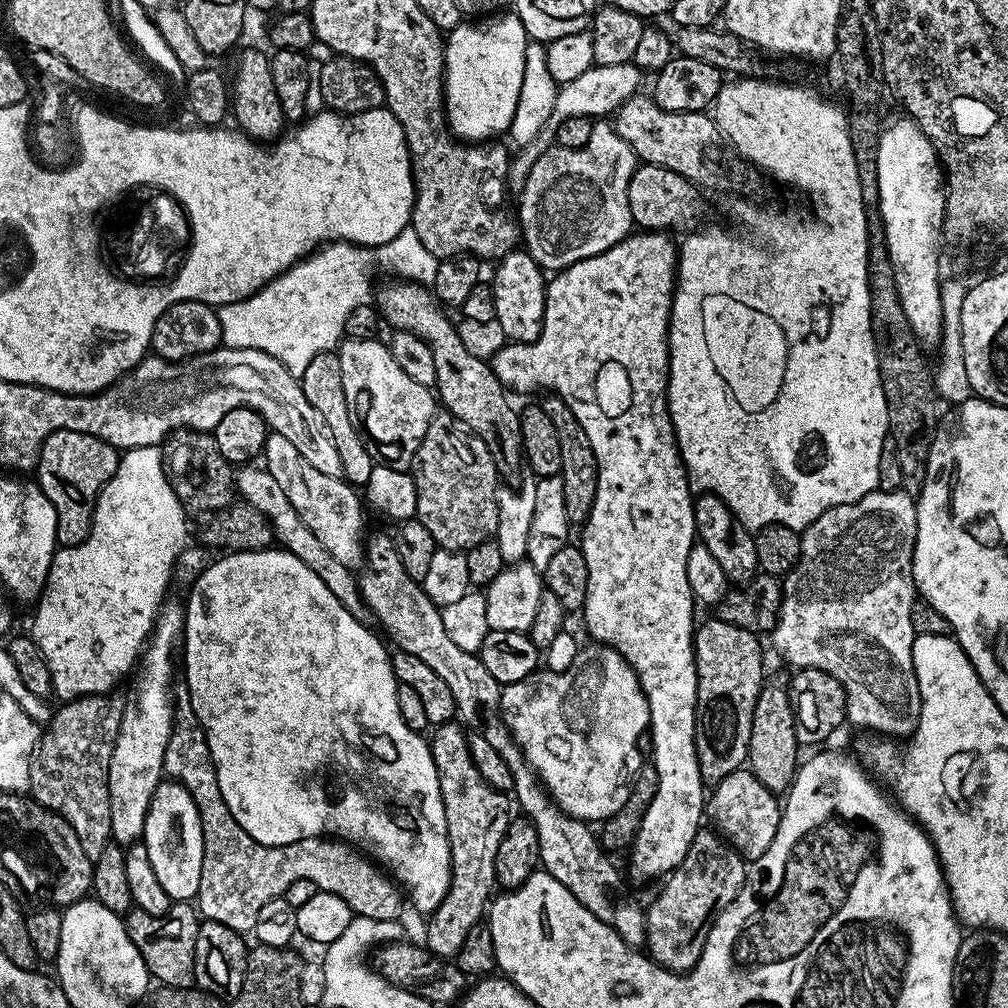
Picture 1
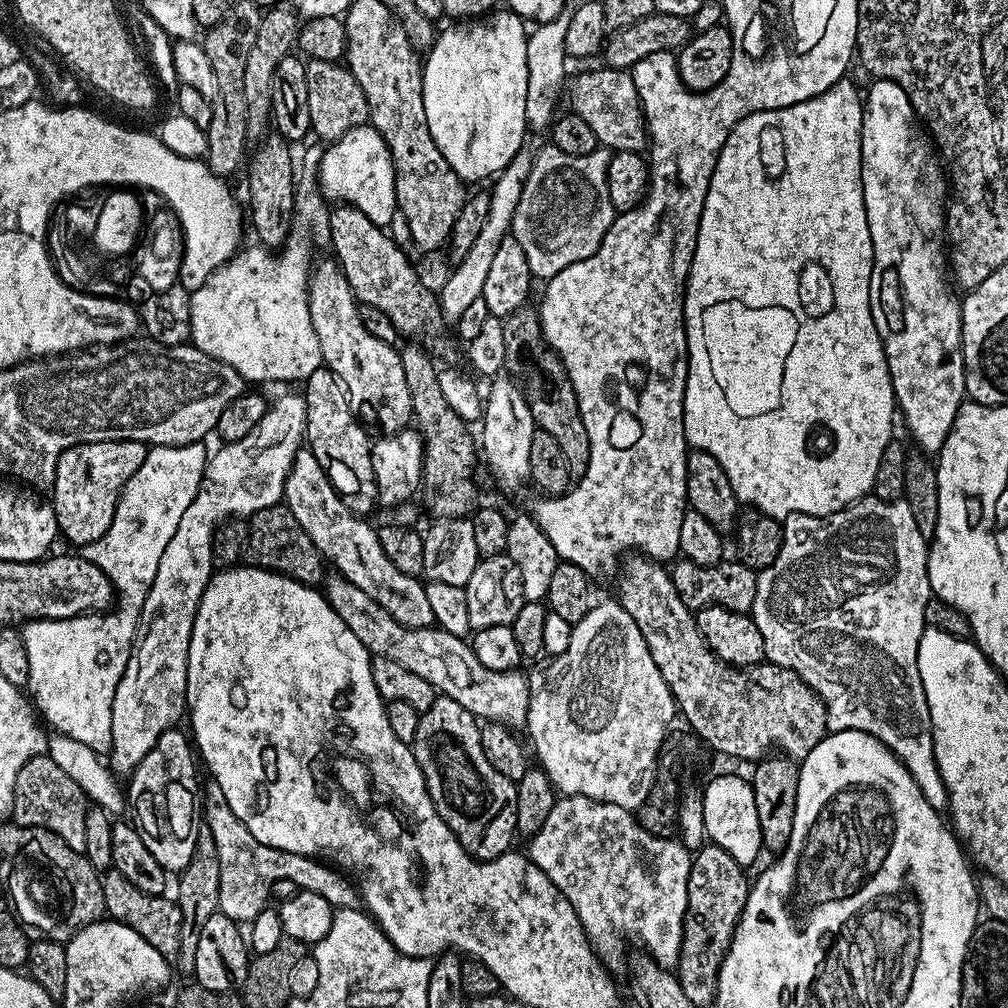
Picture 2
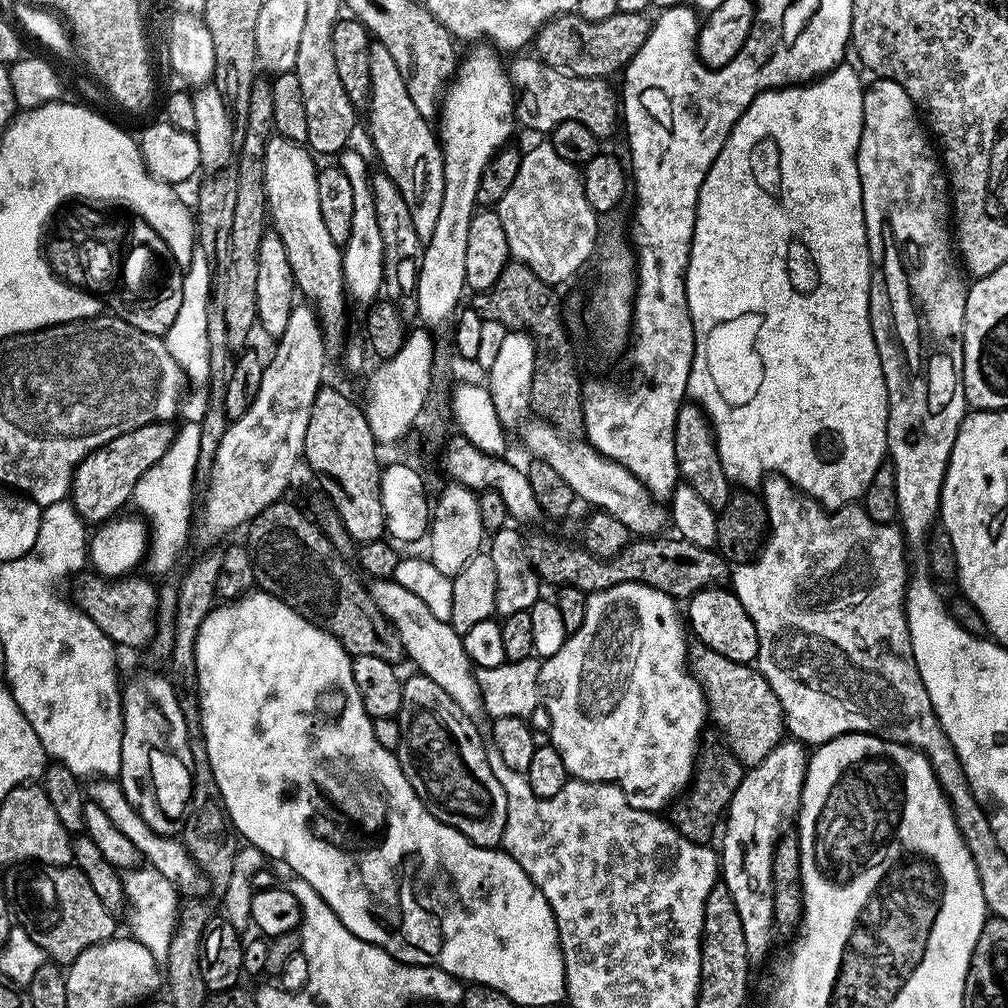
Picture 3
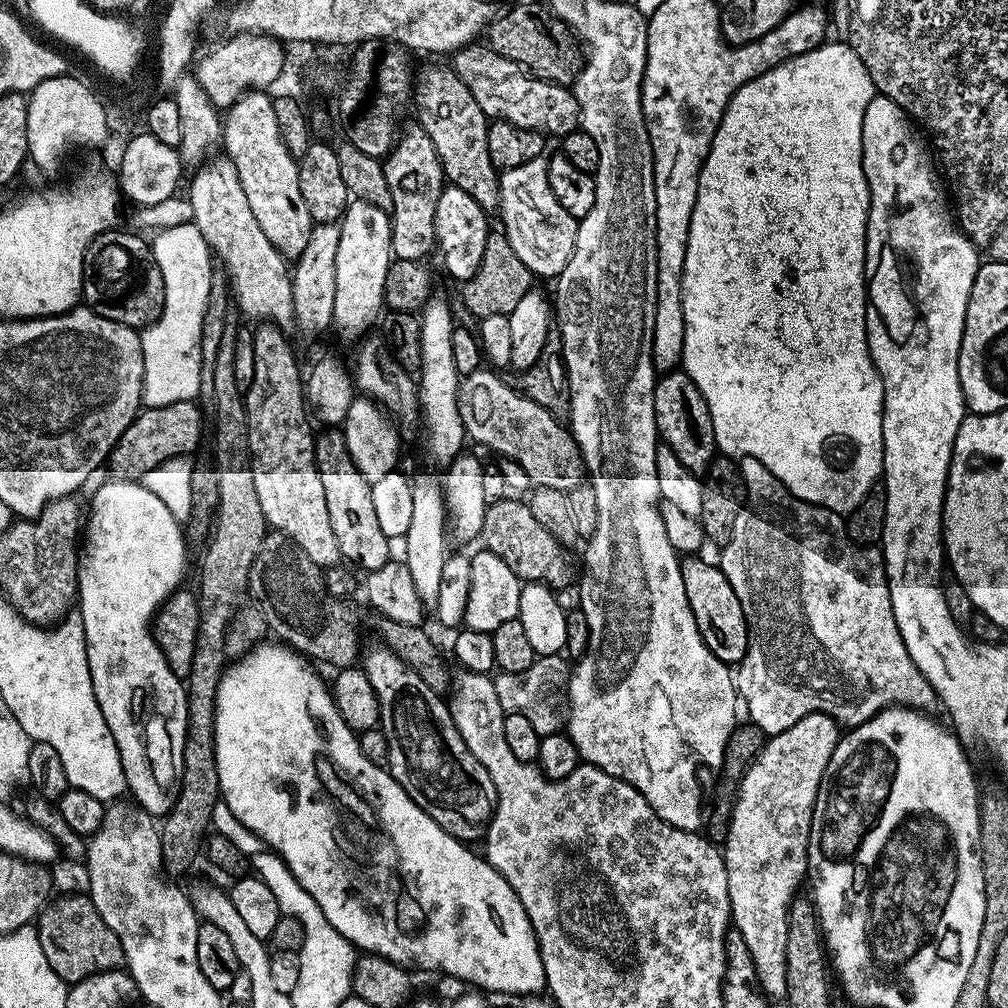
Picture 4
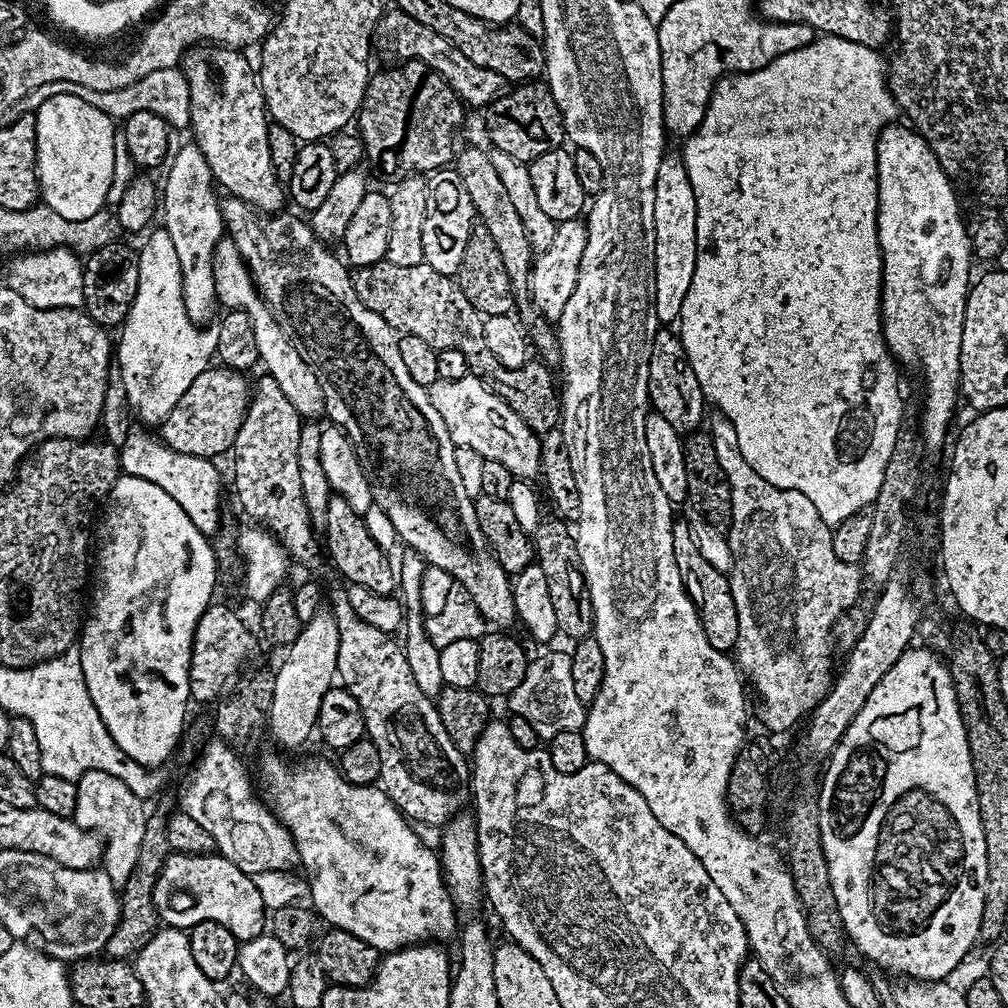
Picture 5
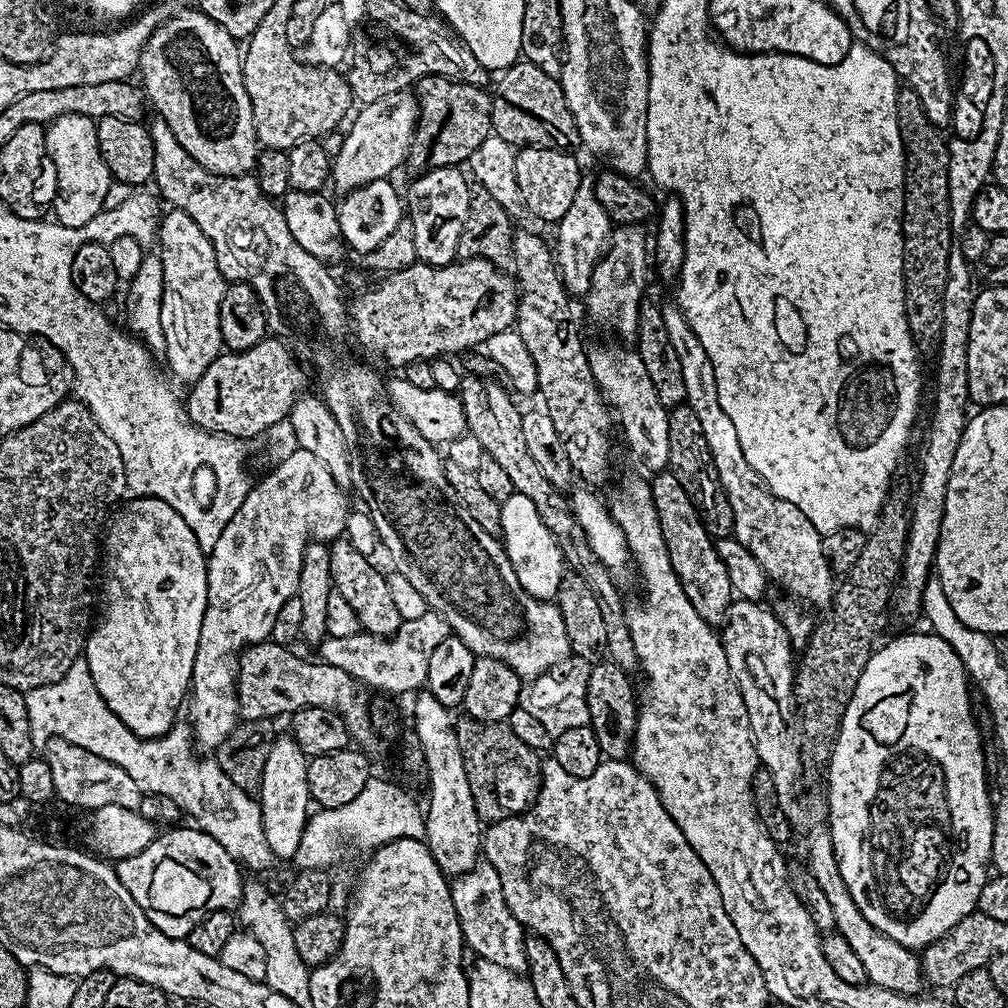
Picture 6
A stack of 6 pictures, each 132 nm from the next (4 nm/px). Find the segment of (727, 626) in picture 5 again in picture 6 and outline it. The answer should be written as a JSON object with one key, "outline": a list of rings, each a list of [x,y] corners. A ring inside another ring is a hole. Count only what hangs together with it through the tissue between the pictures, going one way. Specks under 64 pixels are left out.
{"outline":[[[672,471],[655,473],[650,483],[652,496],[656,500],[658,522],[662,526],[662,538],[666,538],[666,550],[686,598],[690,598],[694,610],[698,610],[698,618],[713,626],[723,625],[734,593],[730,574],[726,574],[726,566],[722,566],[722,558],[718,558],[716,540],[706,530],[706,526],[702,526],[702,518],[694,502],[690,502],[686,490],[678,486],[678,478],[674,478]]]}

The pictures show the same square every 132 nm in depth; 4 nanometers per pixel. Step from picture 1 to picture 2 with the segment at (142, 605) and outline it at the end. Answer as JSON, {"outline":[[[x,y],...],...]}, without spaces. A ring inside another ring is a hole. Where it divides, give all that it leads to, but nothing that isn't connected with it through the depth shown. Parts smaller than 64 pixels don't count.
{"outline":[[[197,442],[149,447],[146,462],[134,470],[134,478],[130,478],[122,490],[114,510],[114,522],[110,522],[110,530],[106,530],[98,542],[83,545],[82,555],[106,574],[118,593],[115,607],[99,614],[85,614],[66,620],[29,621],[23,625],[24,649],[28,659],[26,688],[35,711],[45,725],[53,724],[56,727],[53,729],[59,735],[69,736],[74,742],[82,742],[82,746],[90,746],[90,750],[95,752],[104,754],[112,747],[114,690],[126,670],[142,602],[146,602],[154,574],[158,574],[158,562],[170,538],[174,538],[174,530],[178,530],[178,521],[182,519],[182,514],[186,514],[186,506],[190,506],[190,502],[194,502],[194,494],[198,494],[198,486],[204,477],[204,468],[208,465],[210,455],[209,449],[204,449],[204,446]]]}

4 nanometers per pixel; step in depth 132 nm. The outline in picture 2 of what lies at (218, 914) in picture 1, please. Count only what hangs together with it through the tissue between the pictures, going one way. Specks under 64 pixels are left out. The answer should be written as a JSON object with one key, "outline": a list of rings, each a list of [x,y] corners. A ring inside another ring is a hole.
{"outline":[[[215,782],[205,783],[202,788],[202,822],[213,835],[218,862],[221,864],[221,881],[218,882],[219,911],[226,913],[231,920],[251,922],[258,913],[269,907],[271,887],[282,878],[293,879],[300,890],[322,894],[322,898],[326,898],[333,909],[357,907],[358,892],[347,875],[311,856],[290,854],[286,850],[258,842],[258,838],[254,838],[254,834],[246,830],[234,810],[230,810],[226,794],[222,794]]]}

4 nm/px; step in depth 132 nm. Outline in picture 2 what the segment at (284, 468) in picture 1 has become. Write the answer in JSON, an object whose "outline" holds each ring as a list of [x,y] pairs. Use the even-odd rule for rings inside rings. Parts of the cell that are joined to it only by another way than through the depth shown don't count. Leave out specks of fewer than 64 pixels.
{"outline":[[[311,450],[297,452],[290,466],[290,474],[286,478],[283,503],[288,505],[294,518],[298,518],[298,526],[310,534],[310,542],[320,551],[329,565],[332,564],[339,575],[345,576],[358,590],[363,590],[389,612],[395,620],[402,622],[407,628],[430,628],[436,624],[429,599],[426,598],[425,585],[415,576],[402,574],[390,558],[386,558],[386,550],[382,550],[379,531],[371,528],[363,516],[356,516],[340,501],[334,486],[326,478],[322,466],[318,466],[318,458],[314,458]]]}

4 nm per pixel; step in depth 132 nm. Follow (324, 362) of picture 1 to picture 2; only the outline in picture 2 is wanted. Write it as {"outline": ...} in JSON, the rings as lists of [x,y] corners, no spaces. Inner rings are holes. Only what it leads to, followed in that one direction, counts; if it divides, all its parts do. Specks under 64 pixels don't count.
{"outline":[[[326,366],[315,368],[303,381],[302,395],[306,402],[306,444],[318,458],[318,466],[326,474],[326,478],[334,486],[334,490],[340,496],[340,501],[345,504],[356,516],[367,517],[372,507],[377,507],[378,493],[376,491],[376,479],[374,478],[374,462],[372,461],[373,441],[368,440],[369,433],[363,424],[356,419],[352,407],[348,404],[348,393],[340,379]]]}

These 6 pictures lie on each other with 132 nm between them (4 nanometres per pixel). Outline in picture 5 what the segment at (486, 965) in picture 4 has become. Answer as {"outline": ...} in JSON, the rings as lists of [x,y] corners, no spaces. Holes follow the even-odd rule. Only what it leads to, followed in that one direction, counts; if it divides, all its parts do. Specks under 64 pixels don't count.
{"outline":[[[268,756],[261,762],[260,768],[264,771],[264,780],[268,783],[268,796],[272,799],[270,803],[271,811],[276,813],[277,820],[287,828],[288,833],[294,838],[296,849],[300,855],[300,864],[308,872],[316,872],[310,880],[310,901],[311,907],[318,913],[321,921],[325,920],[325,925],[341,928],[374,946],[382,954],[398,952],[405,946],[415,946],[421,942],[444,942],[448,935],[455,933],[458,928],[456,924],[457,909],[454,901],[446,887],[444,874],[440,866],[440,857],[435,851],[432,852],[416,837],[417,829],[406,819],[403,812],[396,807],[396,803],[385,794],[383,787],[370,784],[351,784],[339,770],[335,763],[328,760],[300,760],[291,768],[288,764],[283,764],[276,756]]]}

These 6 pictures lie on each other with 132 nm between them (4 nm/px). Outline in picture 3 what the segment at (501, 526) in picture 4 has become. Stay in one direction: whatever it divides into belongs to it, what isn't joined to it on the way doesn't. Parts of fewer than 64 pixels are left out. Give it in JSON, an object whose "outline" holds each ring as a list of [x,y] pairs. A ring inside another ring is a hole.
{"outline":[[[672,534],[637,539],[611,558],[592,556],[583,546],[575,548],[574,545],[563,544],[560,540],[547,540],[544,536],[536,536],[530,540],[530,559],[536,575],[545,585],[577,588],[591,594],[620,584],[624,580],[638,580],[662,590],[677,602],[691,600],[694,594],[704,588],[723,585],[730,576],[729,561],[725,560],[719,551],[694,546],[694,542],[686,542]]]}

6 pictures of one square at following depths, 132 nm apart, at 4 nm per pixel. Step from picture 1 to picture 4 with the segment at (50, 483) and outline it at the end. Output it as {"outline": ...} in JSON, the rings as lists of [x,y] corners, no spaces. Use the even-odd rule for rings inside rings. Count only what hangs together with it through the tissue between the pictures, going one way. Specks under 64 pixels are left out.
{"outline":[[[195,399],[172,402],[157,408],[145,407],[112,447],[111,471],[125,480],[139,481],[162,462],[192,454],[204,432],[204,416],[200,412],[204,413]]]}

